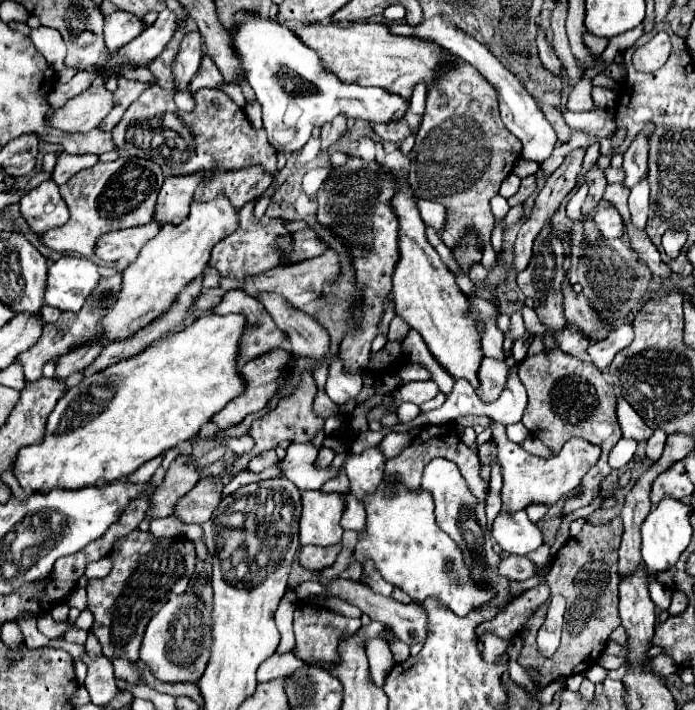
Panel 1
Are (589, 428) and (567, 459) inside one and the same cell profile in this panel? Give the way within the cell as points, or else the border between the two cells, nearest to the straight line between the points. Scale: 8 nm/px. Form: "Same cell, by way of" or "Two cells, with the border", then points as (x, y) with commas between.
Two cells, with the border (551, 455), (559, 454), (563, 445), (573, 437), (582, 437), (595, 445), (601, 446), (602, 453), (600, 458), (587, 471), (579, 489)

